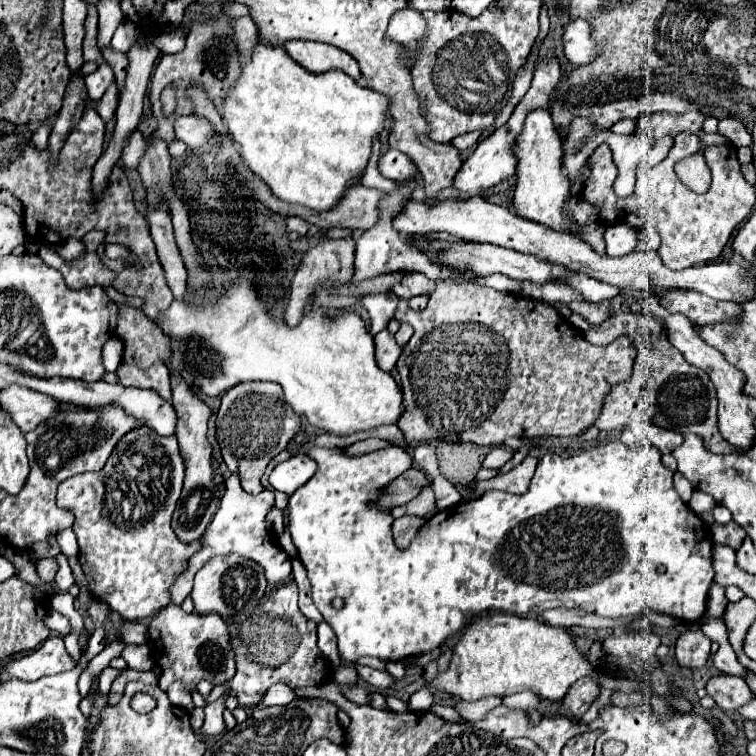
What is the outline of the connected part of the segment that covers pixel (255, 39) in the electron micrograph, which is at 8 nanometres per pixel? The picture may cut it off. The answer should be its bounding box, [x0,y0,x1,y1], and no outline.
[235,16,259,60]

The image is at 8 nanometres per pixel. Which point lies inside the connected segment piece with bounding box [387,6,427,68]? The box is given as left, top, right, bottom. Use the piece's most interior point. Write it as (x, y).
(407, 27)

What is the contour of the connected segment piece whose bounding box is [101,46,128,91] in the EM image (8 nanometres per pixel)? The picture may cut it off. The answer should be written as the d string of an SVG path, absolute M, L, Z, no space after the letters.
M109 46L101 50L103 57L109 62L113 72L115 72L115 79L118 84L119 91L122 91L125 86L126 69L128 66L128 58L126 54L111 50Z

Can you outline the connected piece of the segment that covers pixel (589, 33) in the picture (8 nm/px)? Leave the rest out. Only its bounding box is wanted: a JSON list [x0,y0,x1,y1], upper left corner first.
[563,18,599,66]

